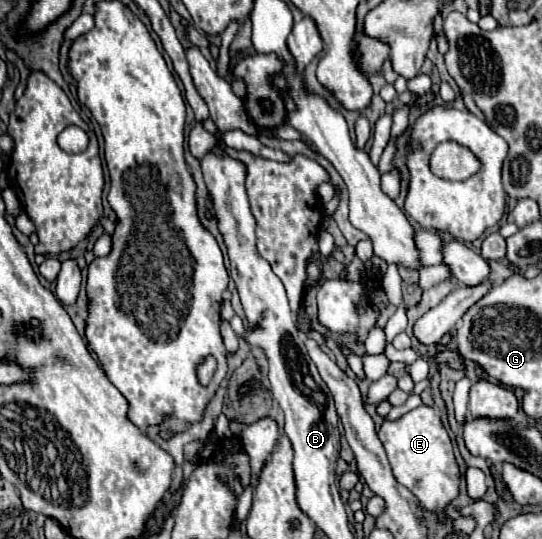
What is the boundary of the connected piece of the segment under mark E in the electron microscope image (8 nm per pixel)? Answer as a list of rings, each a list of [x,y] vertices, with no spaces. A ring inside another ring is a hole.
[[[420,405],[396,421],[384,419],[378,431],[378,439],[388,453],[394,477],[404,487],[408,487],[428,511],[440,513],[456,499],[460,483],[458,465],[454,459],[450,437],[440,421],[440,413],[434,407]]]

